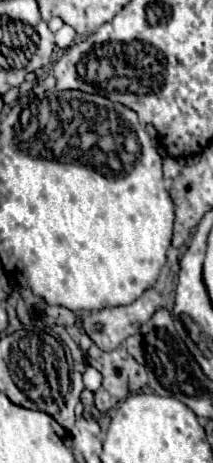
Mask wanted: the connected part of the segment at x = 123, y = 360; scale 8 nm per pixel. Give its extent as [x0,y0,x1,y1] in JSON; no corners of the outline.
[87,344,147,412]

